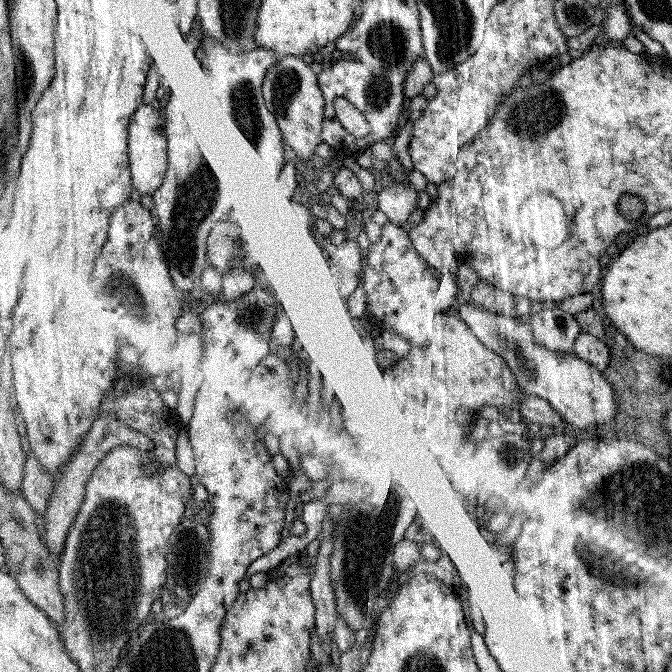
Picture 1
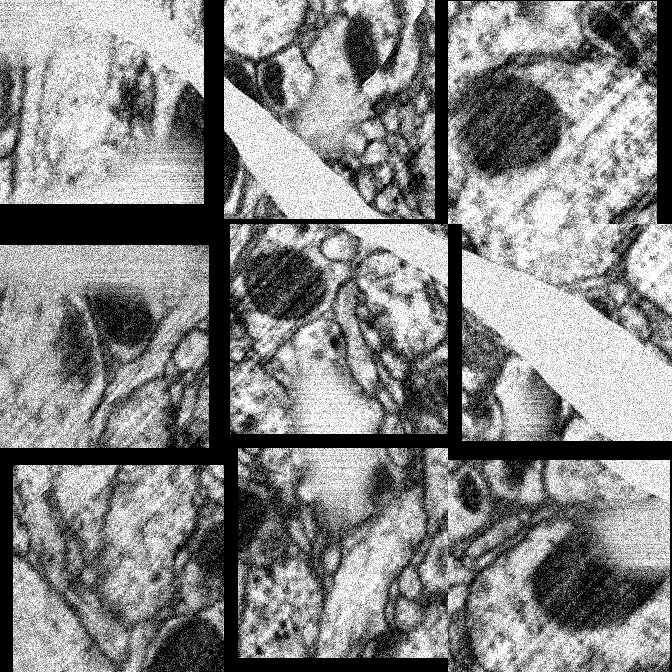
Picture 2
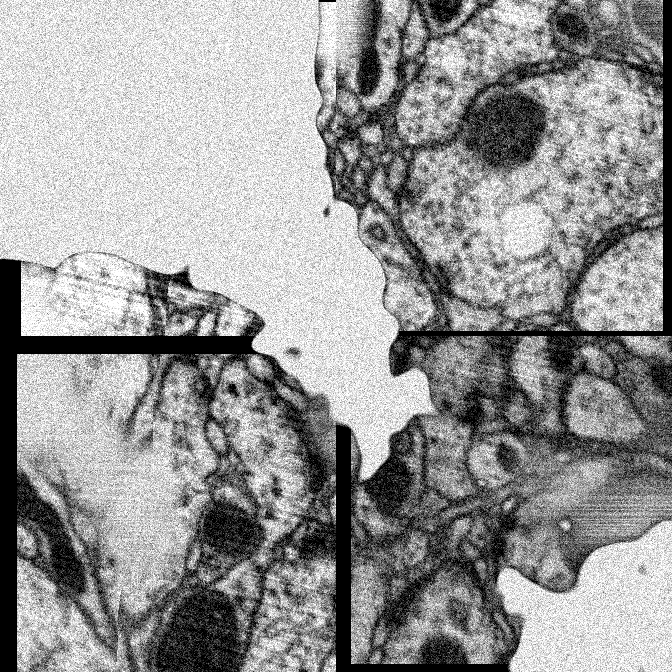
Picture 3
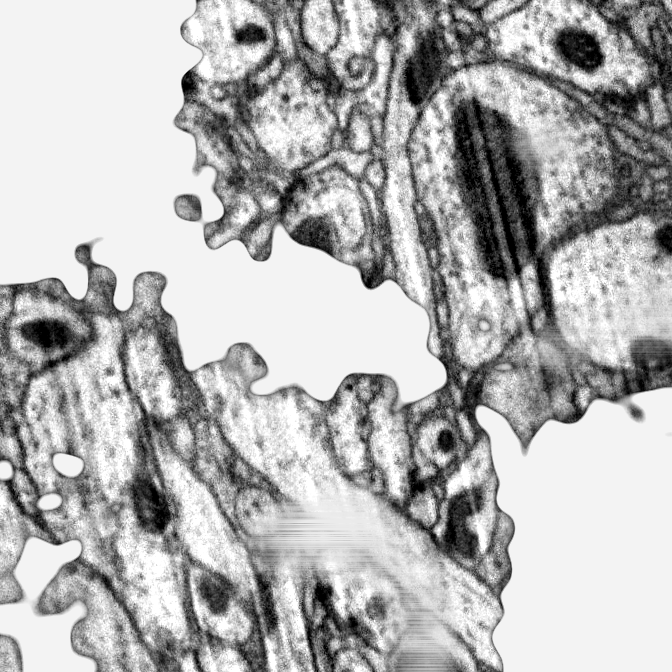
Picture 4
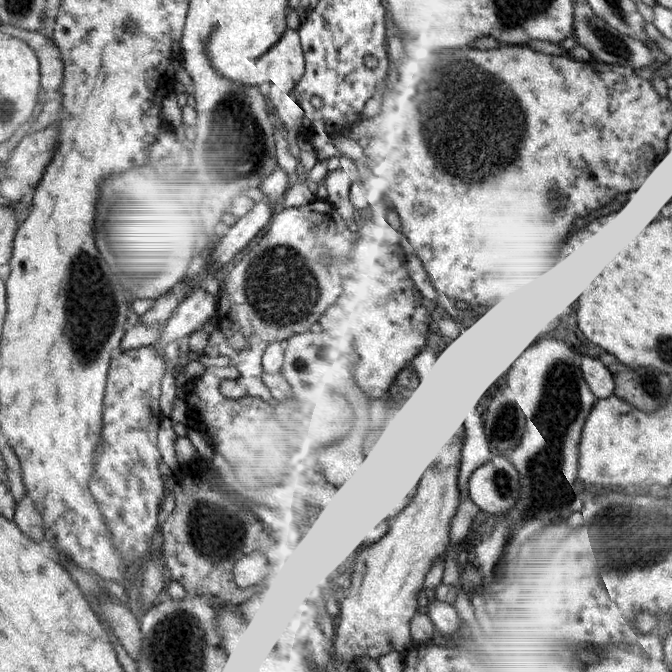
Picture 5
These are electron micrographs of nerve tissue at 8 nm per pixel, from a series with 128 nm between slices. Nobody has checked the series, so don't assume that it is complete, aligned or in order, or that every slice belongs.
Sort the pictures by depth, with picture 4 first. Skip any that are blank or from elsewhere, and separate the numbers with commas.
4, 5, 2, 3, 1

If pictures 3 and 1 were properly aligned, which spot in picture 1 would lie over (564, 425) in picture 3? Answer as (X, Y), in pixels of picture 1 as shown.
(558, 417)

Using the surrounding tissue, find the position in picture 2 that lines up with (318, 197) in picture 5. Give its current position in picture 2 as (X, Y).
(340, 149)

